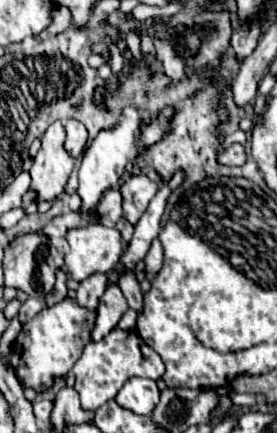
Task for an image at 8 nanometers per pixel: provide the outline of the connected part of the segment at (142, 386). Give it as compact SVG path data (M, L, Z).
M134 377L126 381L126 385L120 389L120 393L116 395L116 401L120 407L136 415L150 415L160 401L160 389L152 379Z

